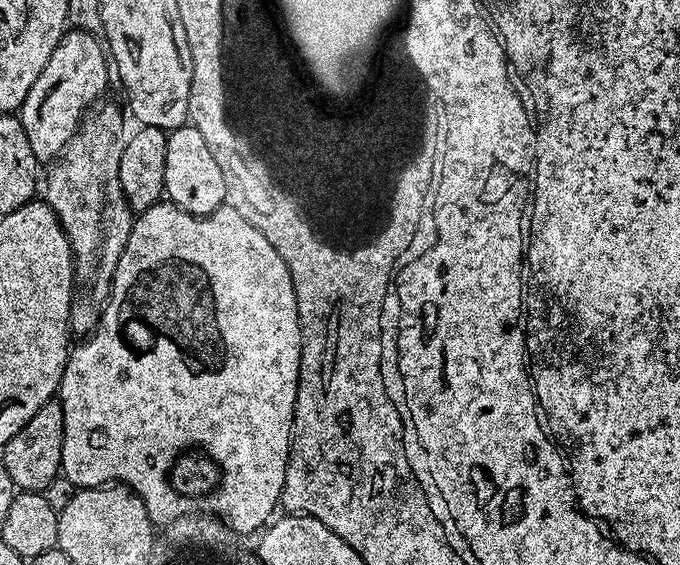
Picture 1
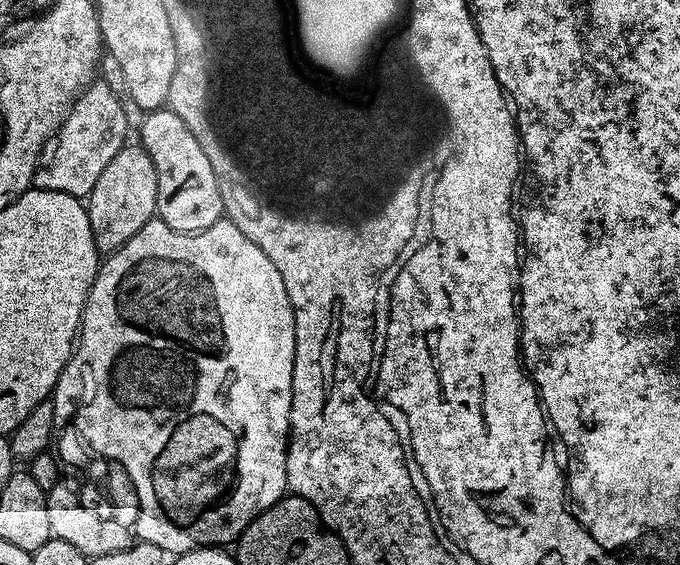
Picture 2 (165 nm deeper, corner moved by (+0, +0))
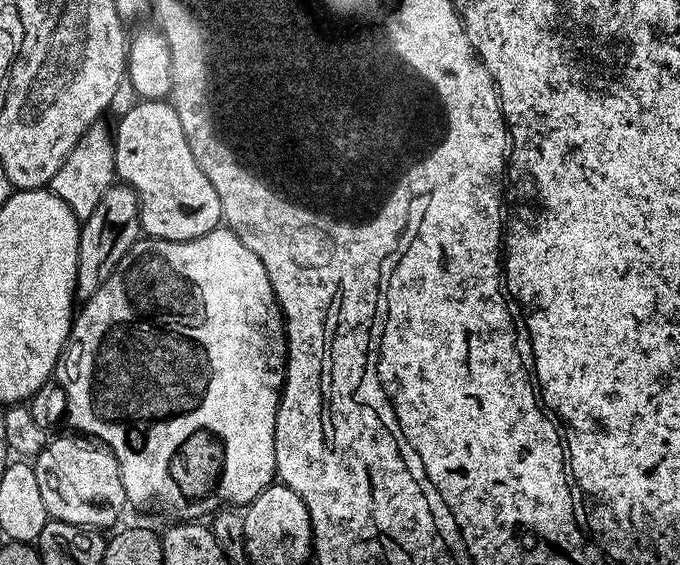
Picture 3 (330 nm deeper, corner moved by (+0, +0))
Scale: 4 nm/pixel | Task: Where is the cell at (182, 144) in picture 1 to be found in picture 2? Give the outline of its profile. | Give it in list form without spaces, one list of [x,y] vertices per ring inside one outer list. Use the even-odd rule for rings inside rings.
[[[152,110],[145,116],[148,117],[140,124],[138,143],[150,154],[154,174],[158,174],[156,216],[175,232],[201,232],[214,226],[225,215],[224,199],[206,150],[198,146],[198,138],[171,110]]]

